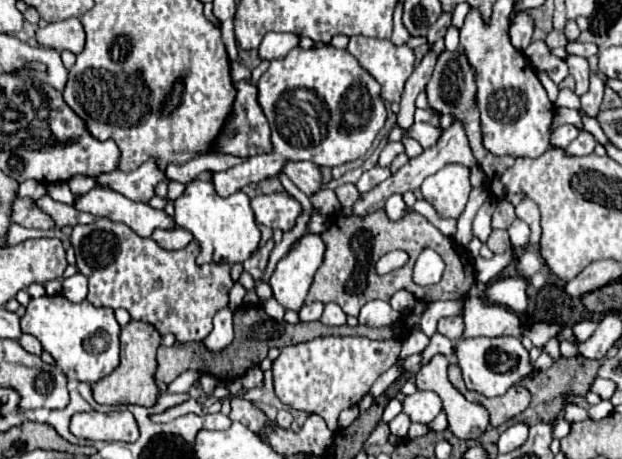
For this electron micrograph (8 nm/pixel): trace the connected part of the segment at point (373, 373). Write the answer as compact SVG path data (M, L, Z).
M326 336L314 338L304 344L286 346L274 360L274 392L282 404L308 414L320 414L330 430L338 428L338 416L342 410L358 404L390 366L400 356L400 340L368 340L360 336L340 338Z

